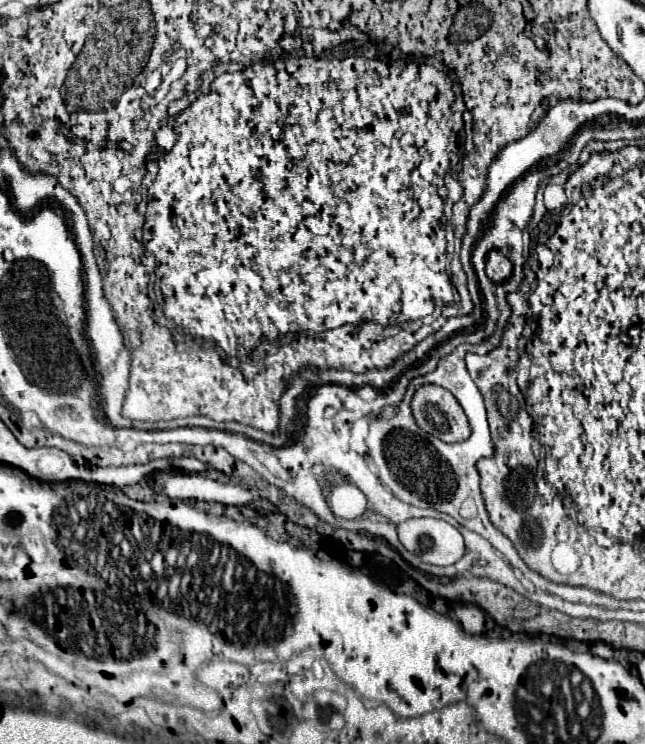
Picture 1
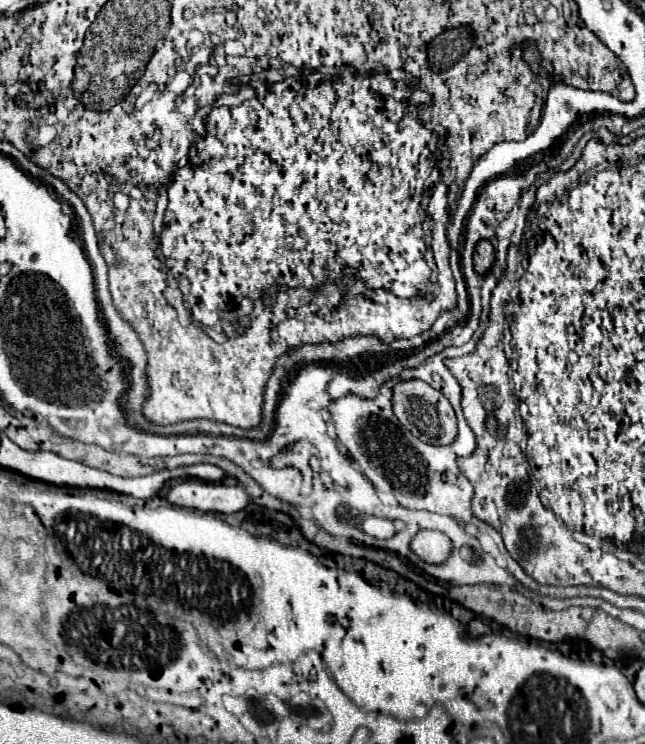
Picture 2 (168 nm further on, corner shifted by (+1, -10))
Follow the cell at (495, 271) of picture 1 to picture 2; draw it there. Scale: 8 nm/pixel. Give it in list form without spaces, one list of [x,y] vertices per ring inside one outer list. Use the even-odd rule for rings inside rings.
[[[479,240],[477,242],[477,248],[475,248],[475,254],[473,254],[473,266],[475,266],[475,272],[485,276],[491,268],[495,260],[495,248],[489,240]]]

